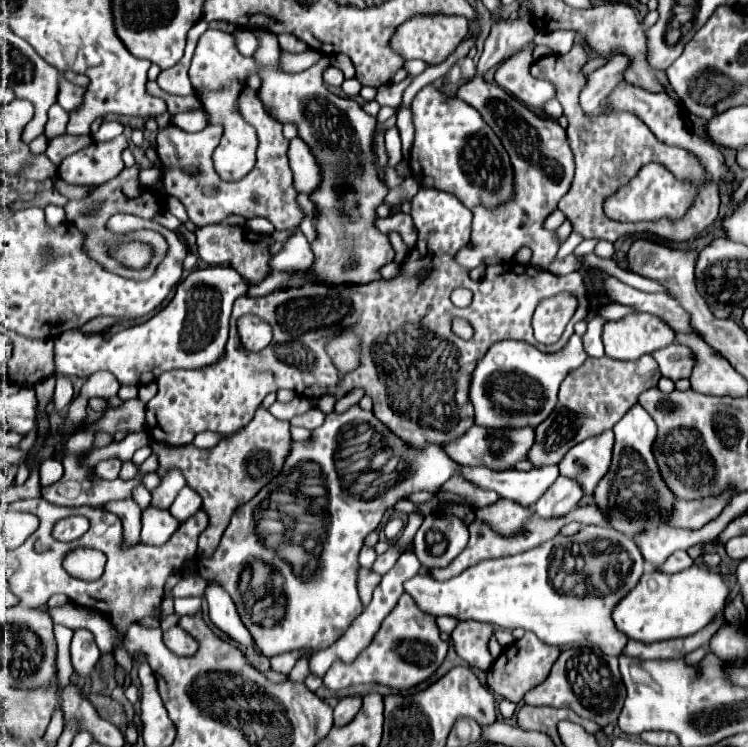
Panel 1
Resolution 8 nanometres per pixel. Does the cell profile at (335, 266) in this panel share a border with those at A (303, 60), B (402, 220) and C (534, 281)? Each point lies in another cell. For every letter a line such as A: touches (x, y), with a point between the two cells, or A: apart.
A: touches (295, 71)
B: touches (379, 229)
C: touches (351, 285)

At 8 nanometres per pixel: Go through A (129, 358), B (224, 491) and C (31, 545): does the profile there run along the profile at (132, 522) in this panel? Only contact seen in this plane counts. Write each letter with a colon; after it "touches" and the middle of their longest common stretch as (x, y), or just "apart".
A: apart
B: apart
C: touches (122, 529)

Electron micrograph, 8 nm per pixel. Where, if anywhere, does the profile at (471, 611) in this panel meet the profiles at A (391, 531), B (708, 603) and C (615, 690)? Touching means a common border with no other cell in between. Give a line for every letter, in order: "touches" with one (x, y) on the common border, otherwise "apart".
A: apart
B: touches (616, 603)
C: touches (590, 646)

